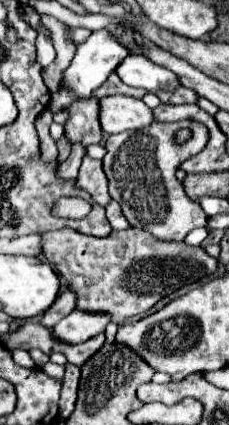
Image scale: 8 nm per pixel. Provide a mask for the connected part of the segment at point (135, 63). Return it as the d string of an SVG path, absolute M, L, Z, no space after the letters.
M143 54L127 56L119 64L117 74L127 86L145 88L147 92L157 92L157 90L173 92L173 90L177 90L181 86L179 78L171 70L167 70L167 68L163 68L159 64L153 64Z

